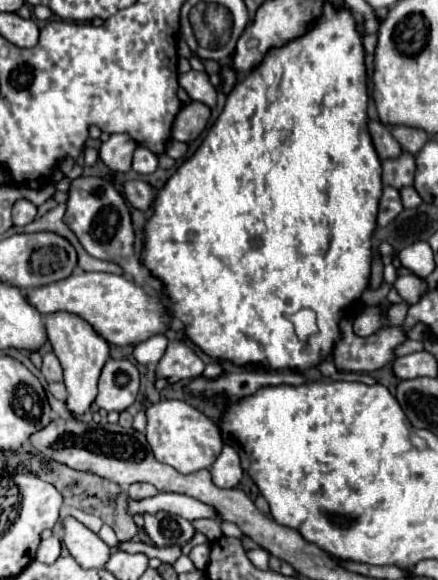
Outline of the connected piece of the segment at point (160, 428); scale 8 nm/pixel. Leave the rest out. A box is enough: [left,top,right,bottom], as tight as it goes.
[145,399,223,473]

